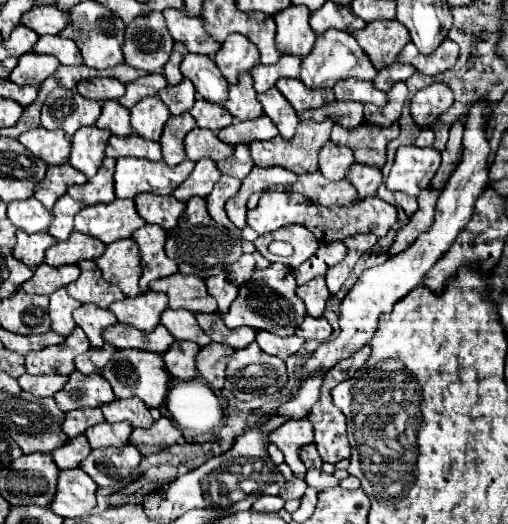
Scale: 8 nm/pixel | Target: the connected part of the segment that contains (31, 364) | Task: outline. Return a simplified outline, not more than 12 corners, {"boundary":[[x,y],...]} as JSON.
{"boundary":[[80,327],[62,345],[30,351],[30,375],[70,375],[90,349]]}

